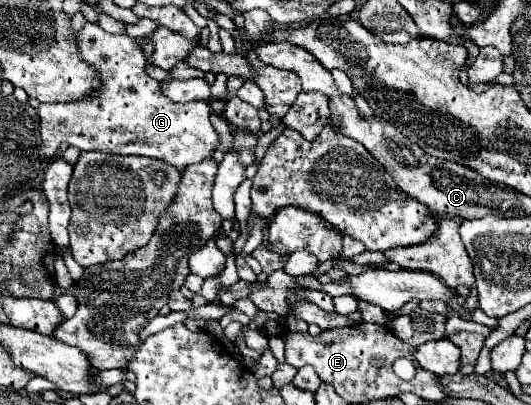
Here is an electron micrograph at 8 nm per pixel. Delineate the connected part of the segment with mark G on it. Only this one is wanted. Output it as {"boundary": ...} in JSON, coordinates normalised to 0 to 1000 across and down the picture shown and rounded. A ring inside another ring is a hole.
{"boundary":[[[160,59],[145,84],[149,133],[183,163],[194,188],[194,222],[179,227],[175,237],[130,252],[130,257],[73,257],[73,291],[77,291],[77,356],[70,380],[77,390],[100,390],[111,370],[115,351],[145,360],[149,370],[186,370],[205,380],[250,380],[250,385],[281,385],[296,395],[311,395],[330,415],[348,415],[360,405],[375,405],[386,390],[397,390],[401,375],[412,365],[416,341],[401,321],[394,301],[394,257],[382,247],[371,252],[322,252],[303,222],[299,202],[281,193],[273,178],[273,138],[262,123],[262,109],[232,84],[205,84],[183,59]]]}

